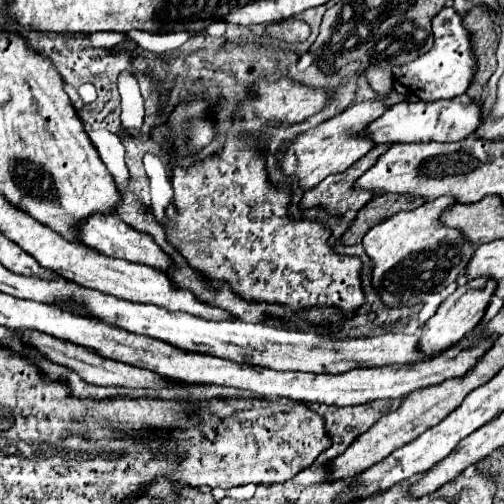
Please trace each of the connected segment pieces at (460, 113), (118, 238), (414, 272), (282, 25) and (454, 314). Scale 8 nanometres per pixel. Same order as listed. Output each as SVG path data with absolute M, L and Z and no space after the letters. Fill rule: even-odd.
M466 94L450 100L436 102L398 102L386 108L386 112L372 120L364 128L364 136L374 144L404 144L404 142L456 142L470 136L480 124L480 104L472 102Z
M92 214L92 218L88 218L88 222L84 222L84 230L82 230L82 238L84 244L88 244L90 248L114 256L114 258L124 258L128 262L138 262L138 264L148 264L148 266L156 266L158 270L170 270L174 268L172 258L154 242L154 238L146 232L138 232L132 226L128 226L126 222L122 222L118 216L114 214ZM158 262L158 264L154 264Z
M442 196L412 212L400 212L386 222L380 222L364 236L362 246L372 260L372 286L386 308L416 306L424 302L426 296L434 294L434 290L440 292L448 284L456 282L464 272L466 262L474 254L474 246L464 240L458 230L438 224L442 210L452 204L452 198Z
M288 18L288 20L280 20L280 22L274 22L274 24L268 24L266 26L266 34L270 38L276 38L276 40L298 44L298 42L302 42L302 40L306 40L310 36L310 26L304 20Z
M478 278L476 282L466 282L464 286L458 286L456 292L452 292L440 304L438 312L422 326L422 330L420 330L420 352L426 358L430 358L430 356L436 356L442 350L448 350L450 346L458 344L482 320L486 306L490 302L490 296L492 296L492 282L484 282L484 278Z

